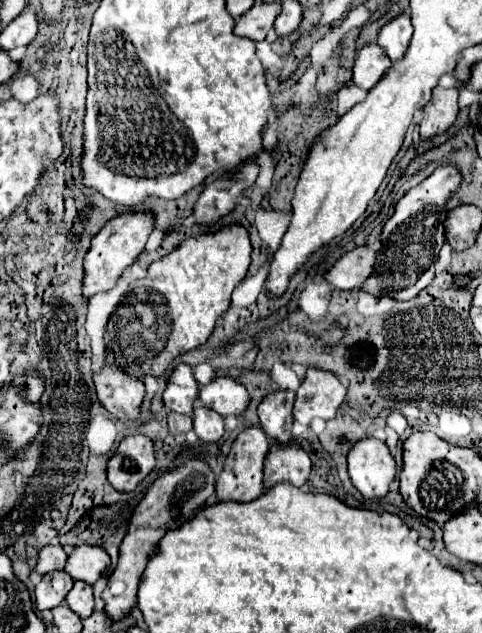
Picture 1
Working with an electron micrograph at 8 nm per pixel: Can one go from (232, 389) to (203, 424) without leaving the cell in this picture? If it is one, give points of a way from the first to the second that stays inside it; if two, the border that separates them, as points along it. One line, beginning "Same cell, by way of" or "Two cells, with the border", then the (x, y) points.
Two cells, with the border (197, 402), (199, 402), (201, 405), (206, 406), (206, 408), (215, 410), (218, 414), (220, 414), (220, 416), (224, 417)

